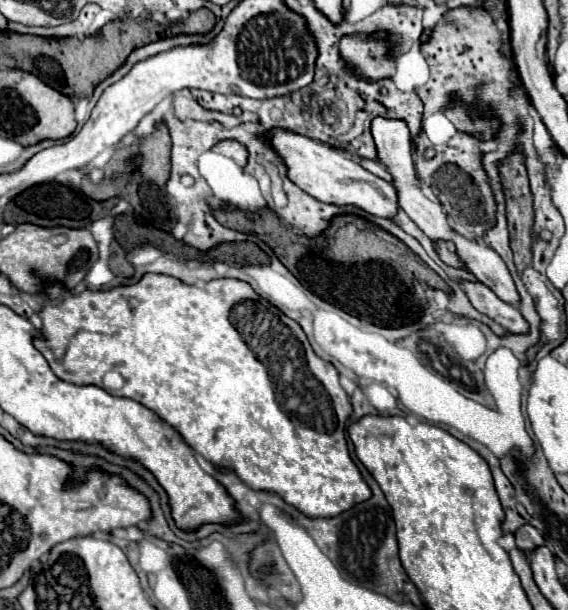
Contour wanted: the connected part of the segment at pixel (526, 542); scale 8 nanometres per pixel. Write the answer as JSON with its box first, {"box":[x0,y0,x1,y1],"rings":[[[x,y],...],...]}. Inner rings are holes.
{"box":[515,526,545,554],"rings":[[[521,526],[515,532],[515,542],[517,542],[517,548],[525,554],[531,554],[535,548],[545,544],[543,536],[539,536],[539,532],[533,526]]]}

